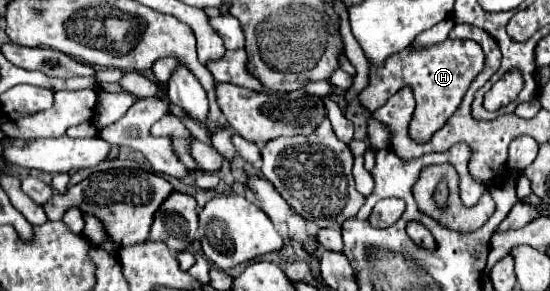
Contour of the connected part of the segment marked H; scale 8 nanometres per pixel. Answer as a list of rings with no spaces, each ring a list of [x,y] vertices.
[[[445,39],[443,43],[423,49],[407,47],[397,55],[391,55],[383,65],[369,63],[369,85],[359,93],[359,103],[365,111],[373,113],[375,109],[383,107],[383,103],[399,89],[411,87],[416,107],[409,124],[409,134],[416,142],[425,143],[457,111],[465,91],[469,89],[469,83],[477,77],[477,71],[481,71],[483,63],[485,55],[481,47],[477,47],[477,43],[473,41]]]

